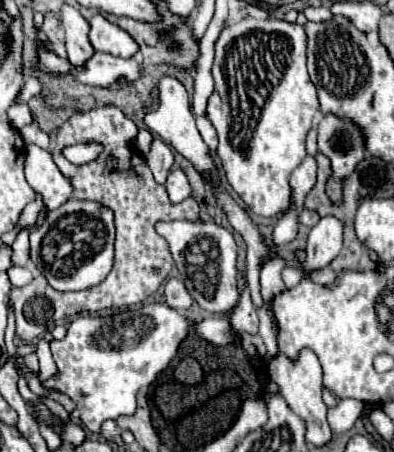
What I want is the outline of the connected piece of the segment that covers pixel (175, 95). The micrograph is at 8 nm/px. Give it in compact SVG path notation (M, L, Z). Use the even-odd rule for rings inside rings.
M163 77L159 81L159 107L155 111L149 111L145 115L145 123L147 127L157 133L167 145L171 145L177 153L181 153L195 169L197 173L201 173L205 179L209 179L213 185L219 185L219 169L215 165L215 159L209 155L209 147L203 143L197 127L195 127L195 117L189 109L189 99L187 99L187 91L185 87L173 79L173 77Z

